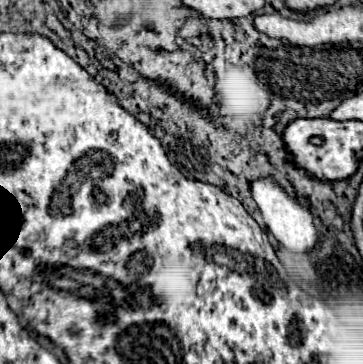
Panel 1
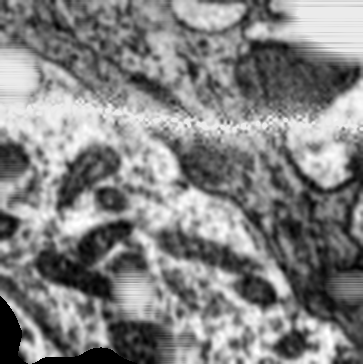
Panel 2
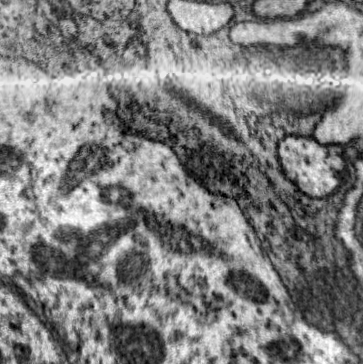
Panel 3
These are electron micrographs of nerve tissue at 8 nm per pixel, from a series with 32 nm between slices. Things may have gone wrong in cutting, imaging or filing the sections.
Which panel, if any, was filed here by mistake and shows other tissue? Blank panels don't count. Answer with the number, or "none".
none

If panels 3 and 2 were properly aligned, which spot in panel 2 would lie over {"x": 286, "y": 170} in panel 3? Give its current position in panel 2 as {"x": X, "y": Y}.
{"x": 291, "y": 164}

